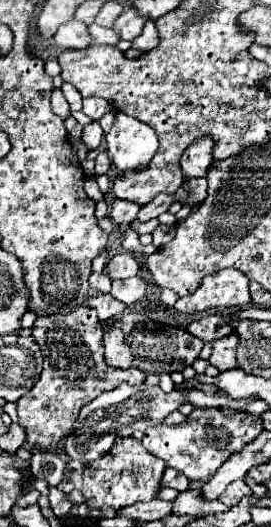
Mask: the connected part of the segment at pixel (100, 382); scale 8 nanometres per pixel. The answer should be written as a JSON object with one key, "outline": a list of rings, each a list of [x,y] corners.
{"outline":[[[78,306],[62,316],[38,318],[32,336],[42,348],[44,370],[34,388],[18,400],[18,416],[20,426],[26,430],[26,442],[36,448],[56,448],[56,444],[70,434],[80,408],[102,392],[114,390],[122,382],[140,384],[144,380],[140,370],[118,370],[104,362],[102,324],[96,310],[88,306]]]}

